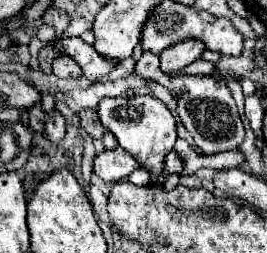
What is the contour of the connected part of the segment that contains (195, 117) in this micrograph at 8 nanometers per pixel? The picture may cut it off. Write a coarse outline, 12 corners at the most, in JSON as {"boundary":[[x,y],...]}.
{"boundary":[[146,51],[134,72],[178,92],[202,154],[244,140],[230,88],[214,76],[165,77]]}

